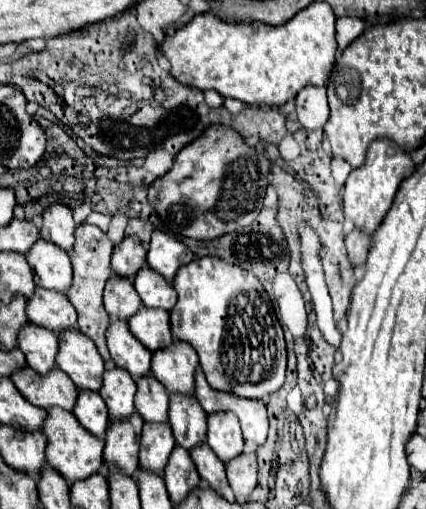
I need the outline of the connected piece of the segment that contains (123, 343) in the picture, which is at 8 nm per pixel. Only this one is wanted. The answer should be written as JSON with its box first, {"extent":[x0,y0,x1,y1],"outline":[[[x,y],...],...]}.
{"extent":[107,321,153,381],"outline":[[[111,321],[107,329],[107,345],[115,365],[127,371],[135,381],[151,373],[153,353],[131,335],[127,321]]]}

